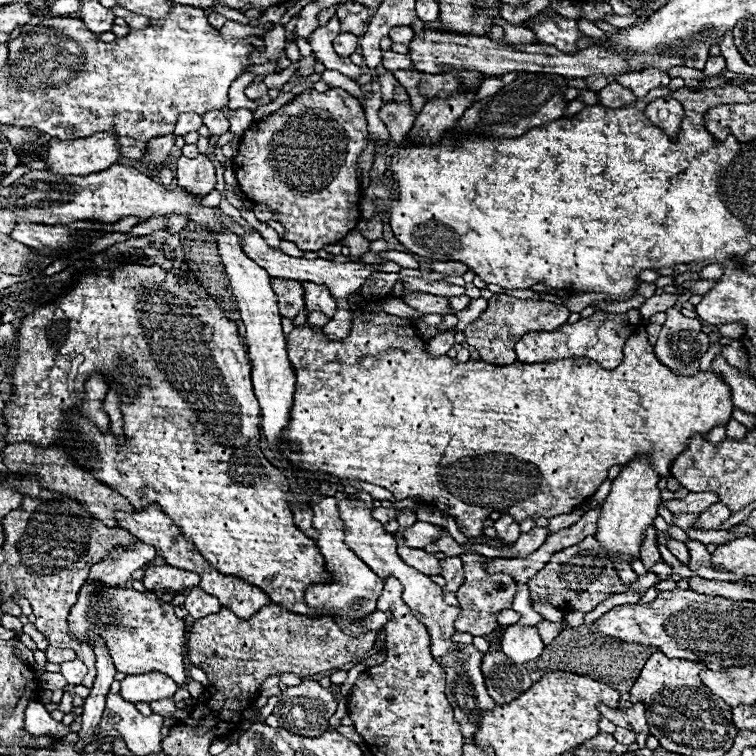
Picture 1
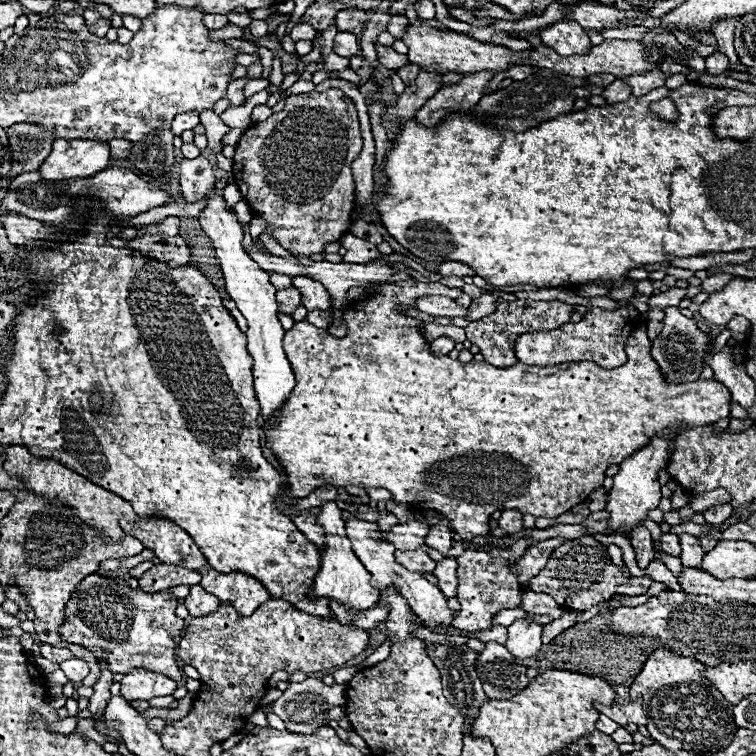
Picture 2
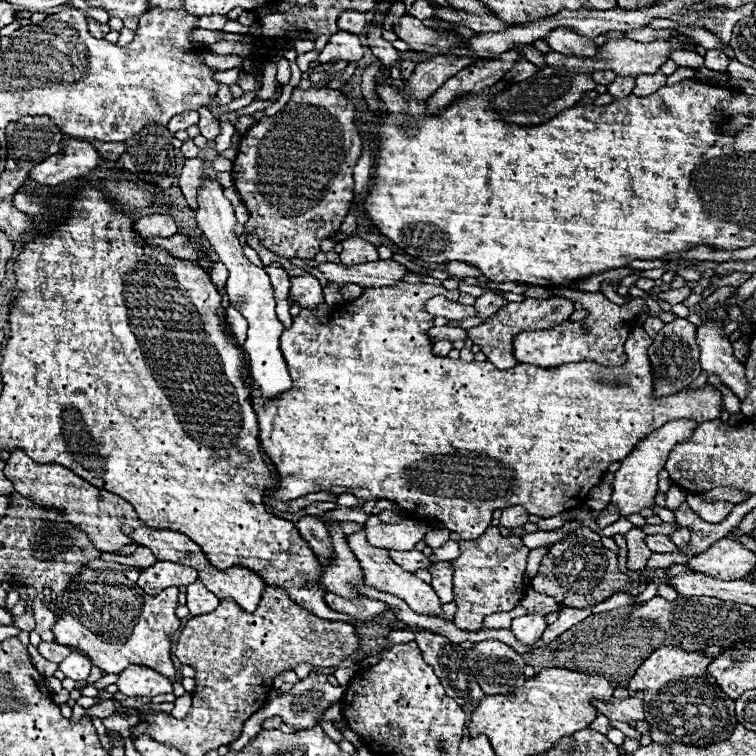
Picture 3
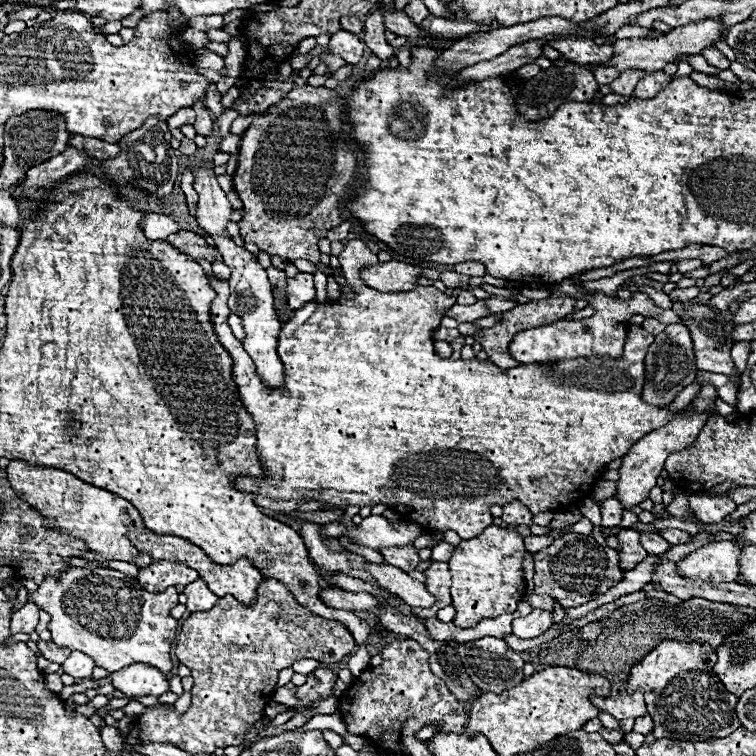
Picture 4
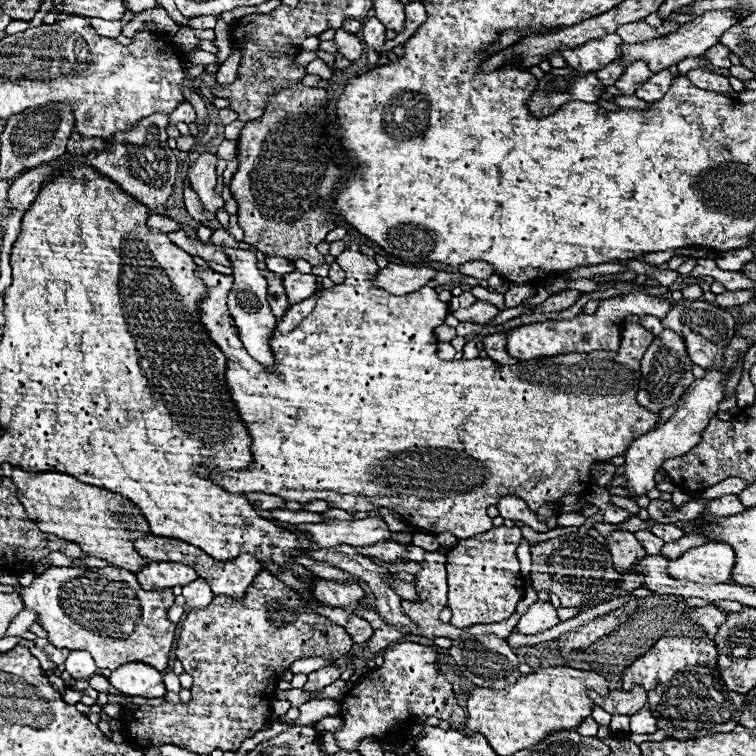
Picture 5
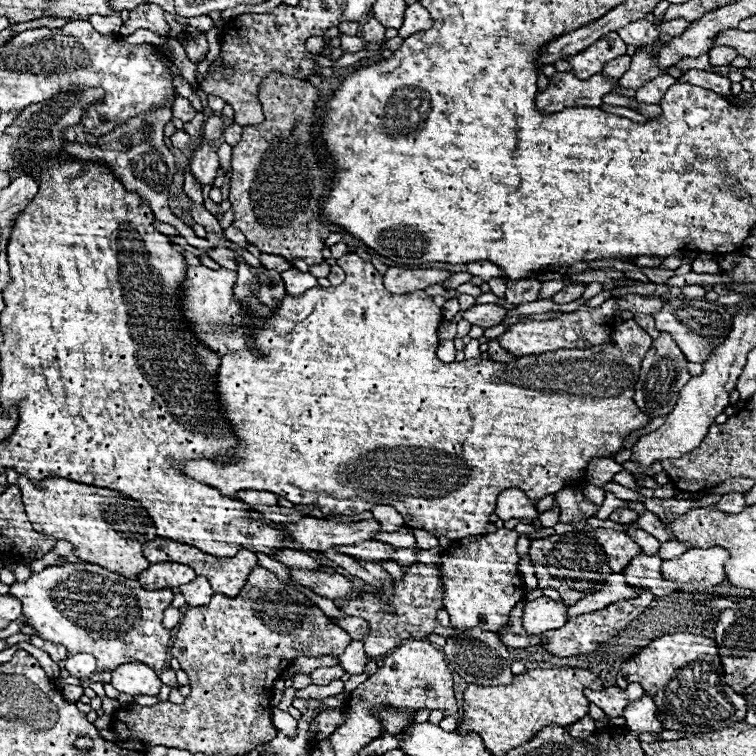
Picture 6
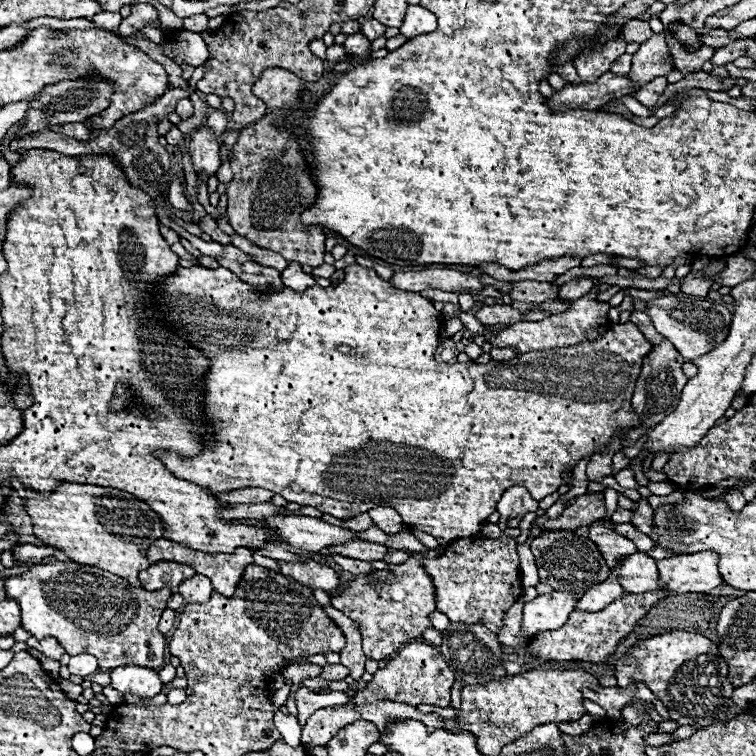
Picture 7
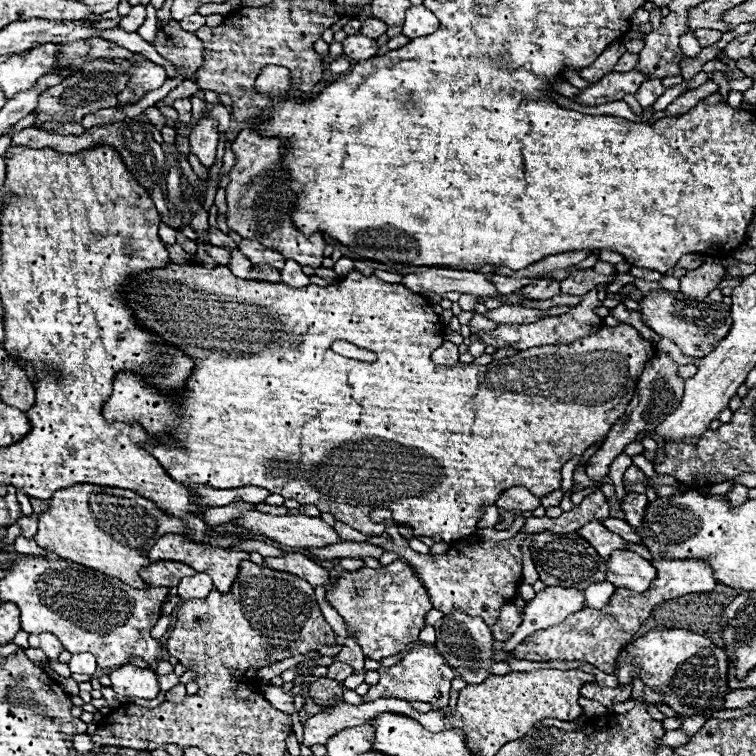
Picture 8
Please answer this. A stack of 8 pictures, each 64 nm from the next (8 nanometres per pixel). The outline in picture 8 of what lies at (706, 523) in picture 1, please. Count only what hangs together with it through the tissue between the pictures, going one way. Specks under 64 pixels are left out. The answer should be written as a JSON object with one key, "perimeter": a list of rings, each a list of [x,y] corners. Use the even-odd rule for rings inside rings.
{"perimeter":[[[732,484],[732,488],[728,490],[728,500],[732,502],[732,504],[744,504],[746,502],[746,498],[748,498],[748,490],[750,488],[746,488],[746,486],[742,486],[742,484]]]}

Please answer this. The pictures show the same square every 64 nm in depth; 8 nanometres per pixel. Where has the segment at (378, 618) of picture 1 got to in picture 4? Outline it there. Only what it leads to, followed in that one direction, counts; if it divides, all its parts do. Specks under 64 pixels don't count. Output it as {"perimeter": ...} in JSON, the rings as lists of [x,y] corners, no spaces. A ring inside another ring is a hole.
{"perimeter":[[[334,586],[322,588],[322,592],[318,596],[330,608],[342,608],[342,610],[354,610],[354,612],[362,612],[362,610],[370,610],[374,606],[380,606],[380,602],[372,594],[348,592],[348,590],[334,588]]]}

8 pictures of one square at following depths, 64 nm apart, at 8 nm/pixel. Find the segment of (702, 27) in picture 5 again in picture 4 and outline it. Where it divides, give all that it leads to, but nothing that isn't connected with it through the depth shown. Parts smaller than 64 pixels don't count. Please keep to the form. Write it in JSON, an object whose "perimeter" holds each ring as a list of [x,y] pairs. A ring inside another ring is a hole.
{"perimeter":[[[702,18],[698,22],[690,22],[686,26],[672,28],[668,34],[660,38],[634,38],[634,40],[616,40],[614,42],[614,56],[606,66],[616,66],[620,72],[640,68],[646,74],[654,74],[658,70],[664,70],[666,64],[676,62],[676,58],[686,54],[700,54],[704,48],[710,48],[714,42],[722,38],[724,24],[720,18]]]}

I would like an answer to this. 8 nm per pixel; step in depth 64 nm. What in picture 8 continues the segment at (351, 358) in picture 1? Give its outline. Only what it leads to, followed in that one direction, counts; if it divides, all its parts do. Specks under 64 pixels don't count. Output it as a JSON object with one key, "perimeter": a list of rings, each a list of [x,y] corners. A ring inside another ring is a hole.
{"perimeter":[[[168,264],[164,268],[154,268],[138,274],[134,280],[130,280],[124,288],[126,302],[130,304],[134,318],[138,320],[140,328],[148,328],[148,332],[156,334],[162,342],[172,344],[176,348],[182,348],[186,356],[194,356],[198,360],[198,368],[194,368],[194,376],[186,380],[186,390],[174,392],[174,394],[162,394],[160,390],[146,384],[144,378],[140,378],[136,372],[118,372],[114,378],[114,390],[112,396],[104,404],[104,418],[110,422],[126,422],[134,424],[138,422],[152,440],[146,442],[142,448],[146,448],[160,464],[170,472],[170,478],[184,482],[184,484],[206,484],[212,488],[240,488],[240,486],[258,486],[266,488],[272,494],[280,494],[286,500],[296,500],[302,506],[312,504],[320,512],[330,512],[336,516],[336,520],[350,524],[352,528],[360,530],[362,534],[374,536],[384,534],[386,524],[370,520],[372,510],[390,510],[392,520],[398,526],[410,526],[416,536],[432,536],[442,534],[444,542],[460,540],[476,530],[476,522],[482,516],[482,508],[490,506],[498,500],[500,492],[512,486],[524,486],[534,496],[546,496],[552,490],[560,488],[560,470],[562,466],[574,458],[584,454],[584,450],[596,442],[602,442],[610,428],[624,416],[630,400],[632,400],[632,384],[642,374],[642,368],[650,362],[650,356],[656,352],[656,348],[644,340],[636,328],[630,324],[616,324],[616,326],[604,326],[594,336],[576,340],[572,344],[558,344],[558,346],[538,346],[530,350],[522,350],[516,356],[494,360],[486,366],[476,364],[454,364],[454,366],[436,366],[430,360],[430,354],[444,344],[444,328],[440,322],[440,316],[434,314],[430,302],[404,288],[402,284],[388,284],[382,282],[378,276],[362,276],[360,272],[350,272],[342,282],[334,286],[316,286],[308,284],[306,288],[290,288],[282,282],[262,282],[262,280],[244,280],[236,278],[230,268],[216,266],[216,268],[204,268],[200,264],[192,266],[180,266],[180,264]],[[334,340],[348,340],[360,348],[372,350],[378,354],[376,362],[360,362],[350,360],[342,356],[332,356],[332,342]],[[126,382],[126,384],[124,384]],[[168,436],[174,444],[162,442],[162,438]]]}

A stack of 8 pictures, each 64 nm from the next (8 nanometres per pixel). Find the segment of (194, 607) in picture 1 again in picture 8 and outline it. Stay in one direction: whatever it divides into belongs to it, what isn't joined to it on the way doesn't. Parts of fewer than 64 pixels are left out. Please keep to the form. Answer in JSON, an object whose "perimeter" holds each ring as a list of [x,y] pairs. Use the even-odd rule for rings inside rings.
{"perimeter":[[[196,572],[194,576],[182,578],[180,584],[178,584],[178,596],[184,598],[184,600],[190,600],[190,598],[206,598],[210,590],[212,590],[210,576],[200,574],[200,572]]]}

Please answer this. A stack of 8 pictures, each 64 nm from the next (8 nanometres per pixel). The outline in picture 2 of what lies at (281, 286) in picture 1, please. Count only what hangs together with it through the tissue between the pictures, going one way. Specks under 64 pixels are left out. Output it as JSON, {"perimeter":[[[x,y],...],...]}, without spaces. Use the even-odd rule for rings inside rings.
{"perimeter":[[[294,286],[288,288],[288,290],[278,290],[276,298],[278,298],[280,310],[286,312],[286,314],[292,314],[294,308],[300,304],[300,294],[298,294],[298,290]]]}

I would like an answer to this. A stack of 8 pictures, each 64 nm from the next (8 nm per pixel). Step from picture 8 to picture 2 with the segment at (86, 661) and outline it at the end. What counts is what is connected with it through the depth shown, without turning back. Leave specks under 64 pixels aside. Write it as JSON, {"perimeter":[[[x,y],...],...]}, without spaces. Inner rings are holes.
{"perimeter":[[[68,658],[68,660],[60,662],[60,670],[72,682],[82,682],[88,676],[88,664],[84,660],[80,660],[80,658]]]}

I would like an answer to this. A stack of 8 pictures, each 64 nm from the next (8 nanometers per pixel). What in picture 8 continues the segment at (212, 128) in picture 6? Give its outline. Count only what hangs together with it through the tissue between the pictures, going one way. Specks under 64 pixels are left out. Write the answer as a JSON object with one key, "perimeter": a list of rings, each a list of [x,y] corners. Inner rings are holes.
{"perimeter":[[[217,104],[211,110],[209,116],[218,120],[218,130],[220,133],[228,131],[229,124],[232,119],[231,110],[229,107],[223,104]]]}

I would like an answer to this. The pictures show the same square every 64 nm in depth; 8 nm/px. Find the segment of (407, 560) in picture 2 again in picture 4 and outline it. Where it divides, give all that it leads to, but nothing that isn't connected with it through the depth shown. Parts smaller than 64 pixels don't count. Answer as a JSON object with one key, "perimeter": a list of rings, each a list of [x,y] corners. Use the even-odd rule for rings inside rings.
{"perimeter":[[[410,546],[410,548],[378,548],[378,552],[384,556],[384,560],[388,564],[394,564],[394,566],[402,568],[404,572],[414,570],[422,562],[418,558],[414,546]]]}

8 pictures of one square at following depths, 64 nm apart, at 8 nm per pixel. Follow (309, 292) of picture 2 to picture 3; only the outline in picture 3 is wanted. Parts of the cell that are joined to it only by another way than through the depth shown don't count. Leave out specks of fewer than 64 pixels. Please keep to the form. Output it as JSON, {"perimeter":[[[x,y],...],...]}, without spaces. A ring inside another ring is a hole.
{"perimeter":[[[304,272],[302,276],[294,276],[290,278],[290,296],[292,296],[292,304],[298,304],[302,308],[316,308],[318,304],[322,304],[324,294],[322,294],[322,286],[320,282]]]}

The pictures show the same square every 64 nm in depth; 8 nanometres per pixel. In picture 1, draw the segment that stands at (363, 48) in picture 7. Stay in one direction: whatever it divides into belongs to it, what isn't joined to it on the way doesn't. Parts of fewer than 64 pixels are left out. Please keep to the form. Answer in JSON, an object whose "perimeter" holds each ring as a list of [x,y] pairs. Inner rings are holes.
{"perimeter":[[[340,32],[334,40],[334,50],[338,52],[338,56],[350,56],[358,50],[358,36],[354,34],[346,34],[346,32]]]}

